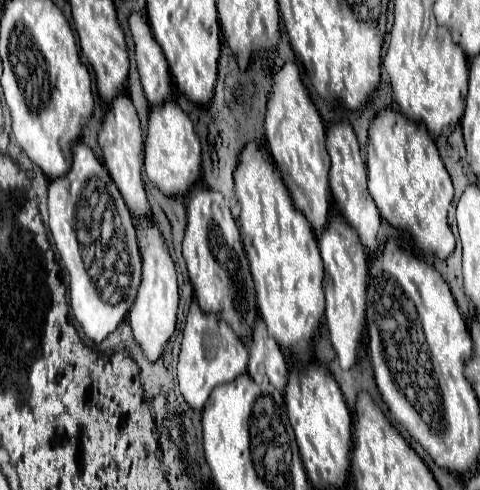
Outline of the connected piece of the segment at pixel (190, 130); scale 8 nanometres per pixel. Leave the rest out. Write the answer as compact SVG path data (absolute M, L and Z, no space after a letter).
M165 101L163 105L151 107L149 127L145 137L145 173L153 185L165 195L181 197L191 185L201 181L201 145L195 127L187 113L175 103Z

